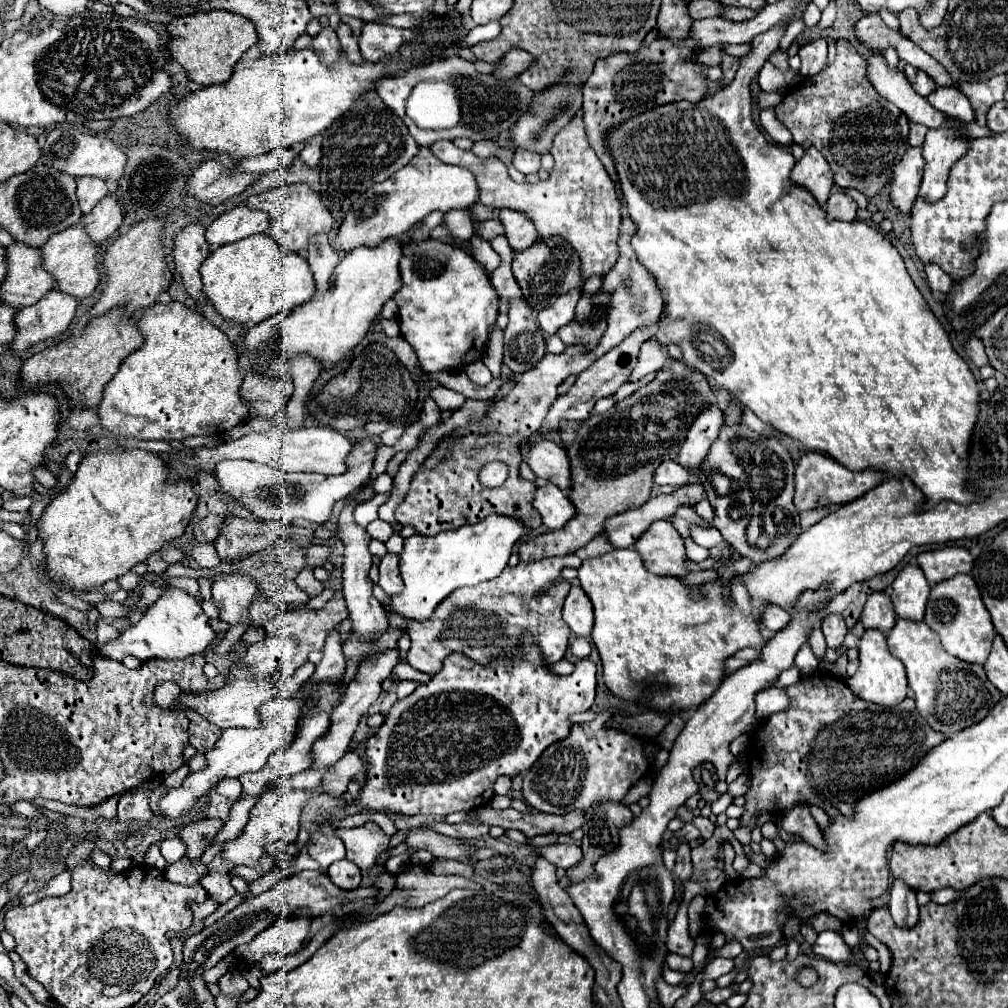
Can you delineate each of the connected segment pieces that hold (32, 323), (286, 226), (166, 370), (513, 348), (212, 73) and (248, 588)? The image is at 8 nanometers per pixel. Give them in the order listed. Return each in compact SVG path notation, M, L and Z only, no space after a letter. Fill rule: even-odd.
M50 290L40 302L22 308L16 314L16 336L8 348L14 354L22 354L30 346L62 334L72 322L76 306L76 298L58 290Z
M292 184L292 186L282 186L282 188L272 188L268 192L250 196L246 200L248 208L254 210L264 210L270 216L270 226L266 234L274 238L274 242L284 250L284 254L298 254L306 250L308 238L314 234L328 234L332 232L334 220L330 218L330 212L326 206L322 206L320 196L306 184Z
M180 302L146 308L136 326L142 332L144 344L122 362L118 374L106 384L102 402L98 404L104 430L116 436L134 436L138 440L184 440L188 436L222 434L248 418L248 404L238 394L242 384L238 356L222 330Z
M510 302L508 316L510 322L504 330L504 364L508 364L514 374L524 374L542 360L546 342L526 302Z
M212 10L212 12L196 12L194 16L182 16L174 18L166 24L166 30L170 34L168 50L172 54L172 60L178 62L188 78L200 86L210 84L222 84L232 76L234 64L242 58L242 54L258 42L256 28L238 14L230 14L224 10Z
M240 572L222 574L220 582L214 582L212 586L214 602L220 610L220 616L230 626L238 622L246 622L246 624L250 622L248 606L254 600L256 592L258 592L256 580Z

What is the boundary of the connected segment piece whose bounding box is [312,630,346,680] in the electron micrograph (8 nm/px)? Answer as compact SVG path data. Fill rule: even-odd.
M334 630L328 638L326 638L326 644L324 644L324 650L322 650L324 658L322 662L316 666L316 672L314 672L314 680L324 680L324 678L338 678L344 668L346 668L346 660L344 660L344 654L342 654L342 648L340 648L340 642L338 642L338 630Z

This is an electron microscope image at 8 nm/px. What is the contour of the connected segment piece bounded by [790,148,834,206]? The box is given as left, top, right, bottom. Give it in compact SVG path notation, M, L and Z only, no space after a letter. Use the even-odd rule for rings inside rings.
M808 148L804 152L802 160L796 162L796 166L792 168L790 180L792 180L792 184L806 188L810 194L814 194L814 198L820 206L826 204L830 190L834 186L832 170L830 170L826 158L816 148Z

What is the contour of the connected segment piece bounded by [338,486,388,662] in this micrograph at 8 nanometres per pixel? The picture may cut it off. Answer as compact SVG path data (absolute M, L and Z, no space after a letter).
M362 488L354 494L348 496L340 516L338 516L338 538L344 542L344 564L342 564L342 584L344 584L344 598L346 598L346 604L348 604L348 612L350 612L350 620L352 620L352 634L348 638L348 642L344 644L344 654L348 658L354 658L356 662L364 656L364 652L370 648L368 642L362 642L362 640L368 640L368 636L374 636L382 630L386 630L386 612L382 608L382 604L372 596L372 580L368 578L368 570L372 566L372 554L368 550L368 542L370 542L370 536L366 534L366 530L362 526L356 524L354 520L354 508L366 500L372 500L374 498L374 490L372 488Z

